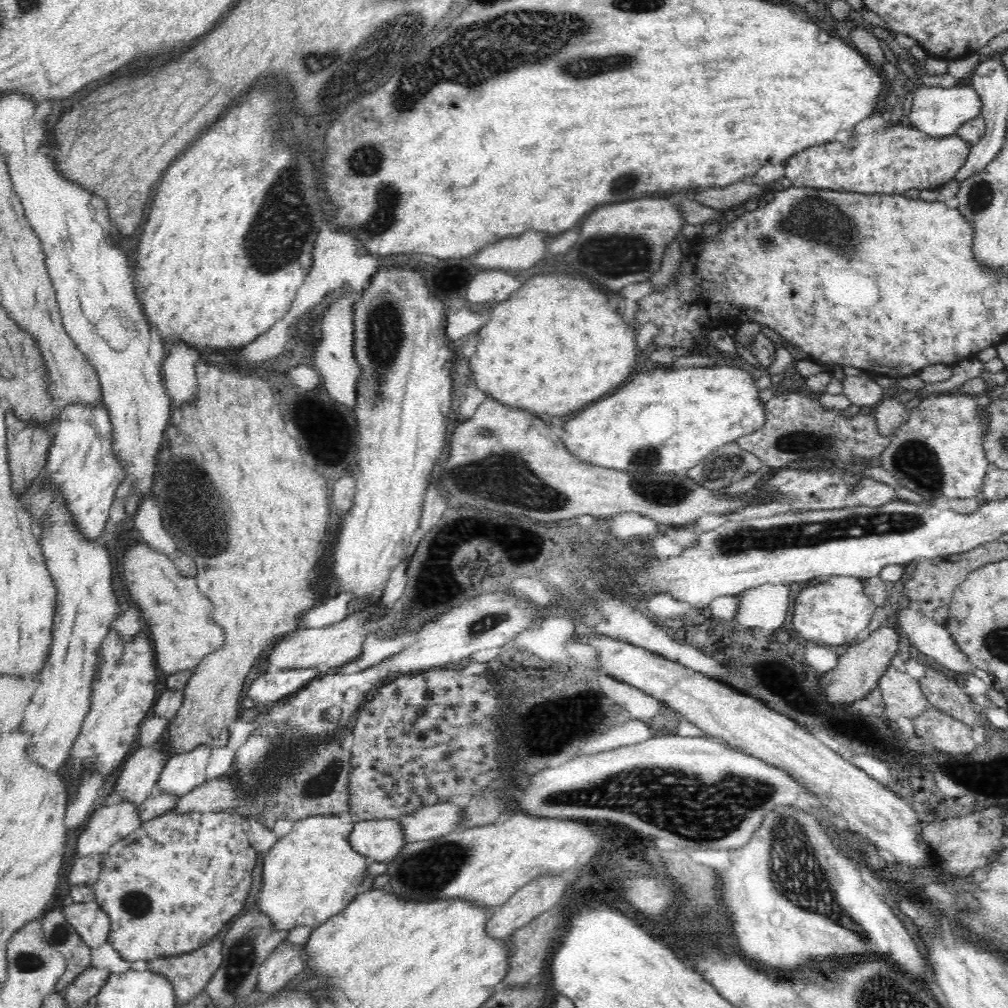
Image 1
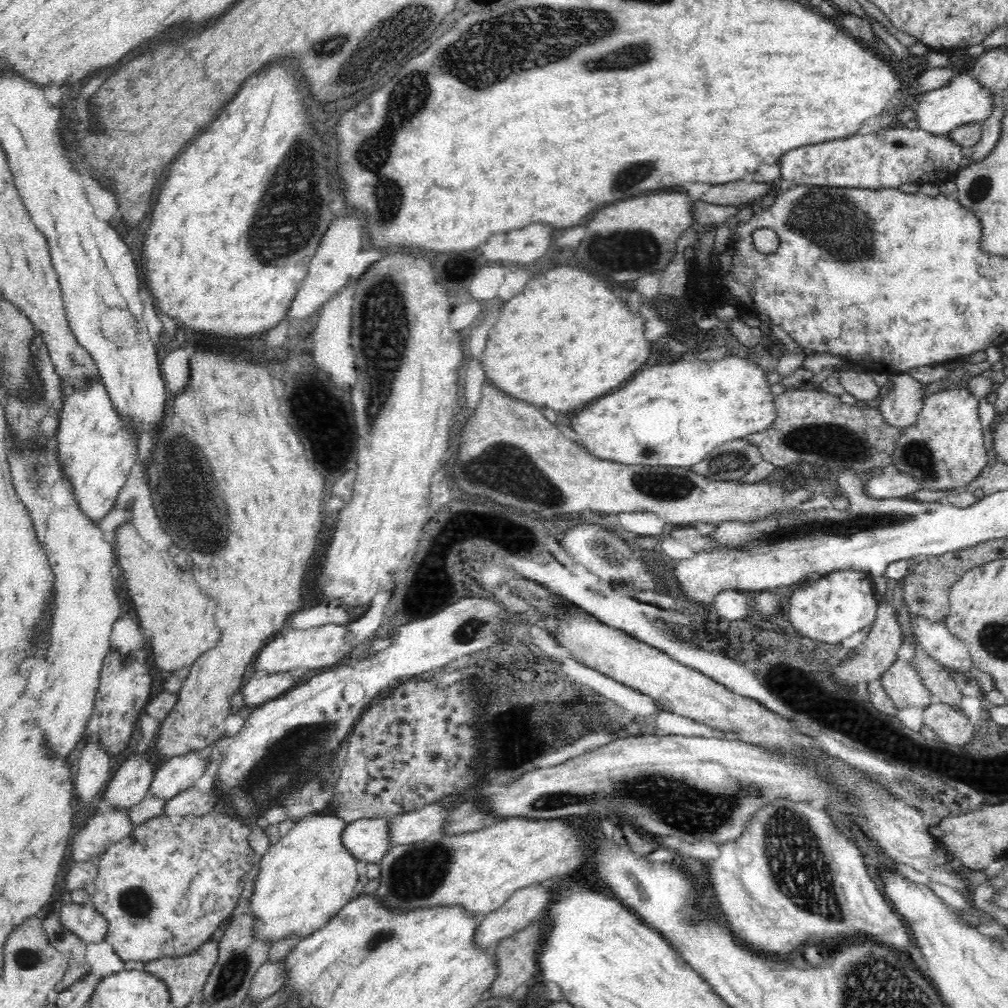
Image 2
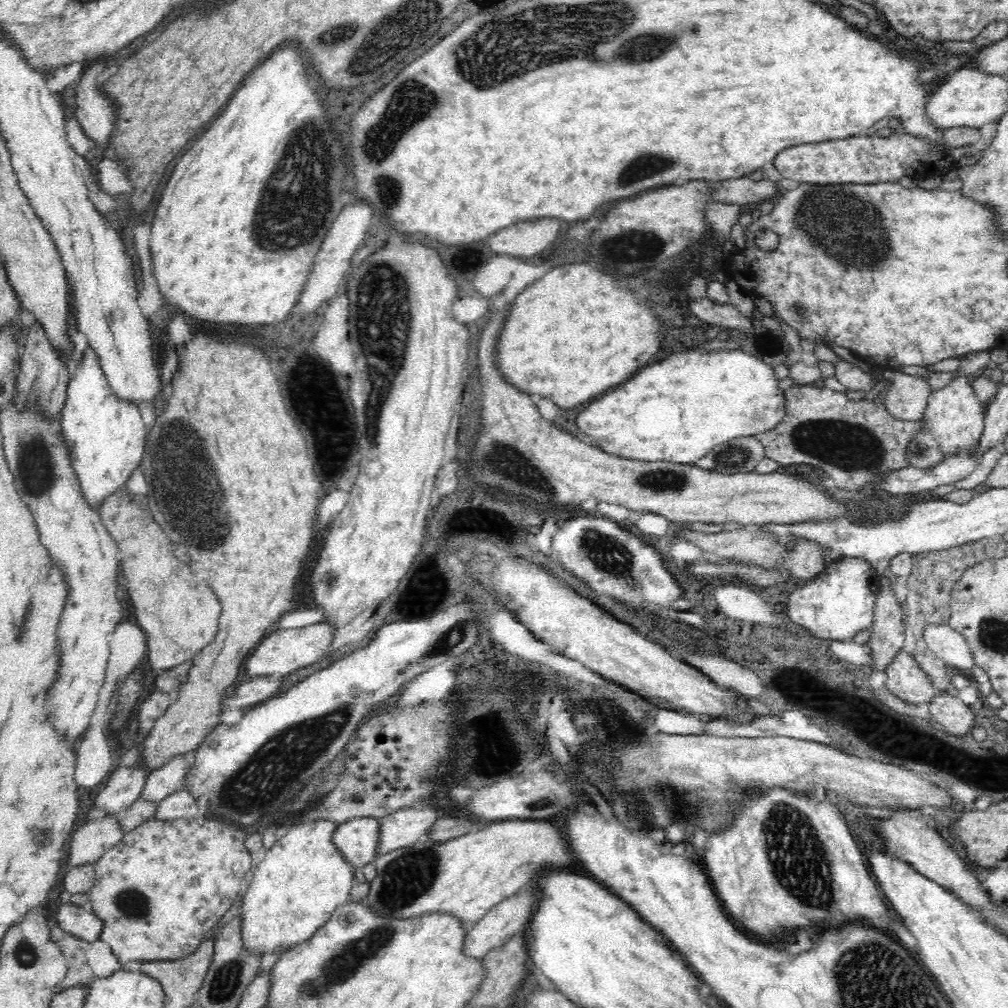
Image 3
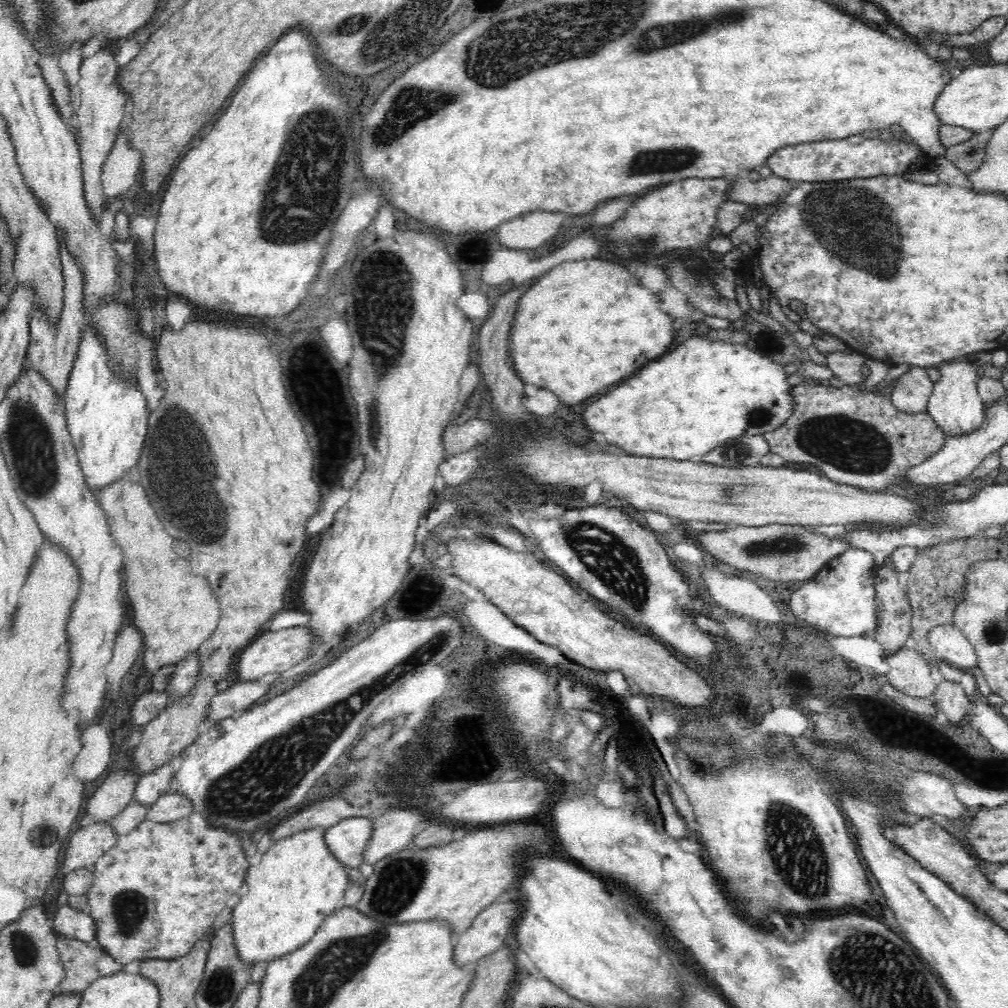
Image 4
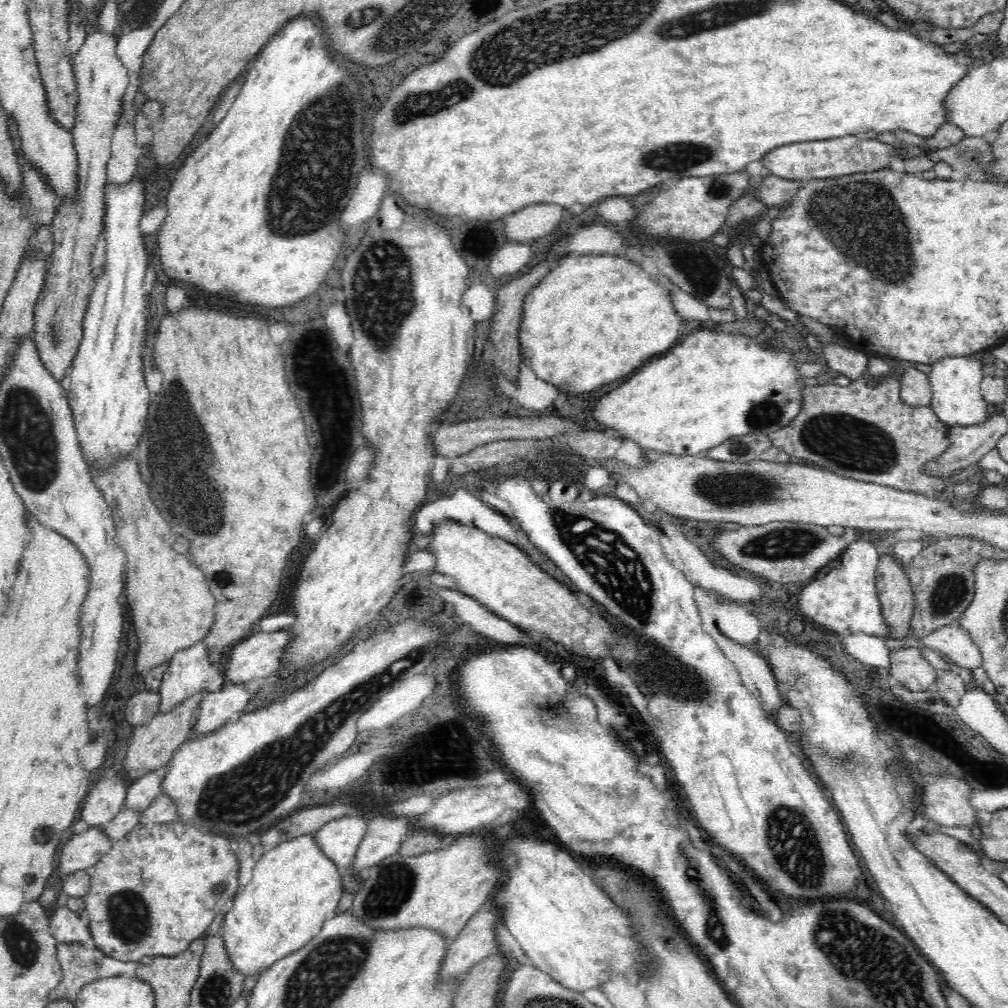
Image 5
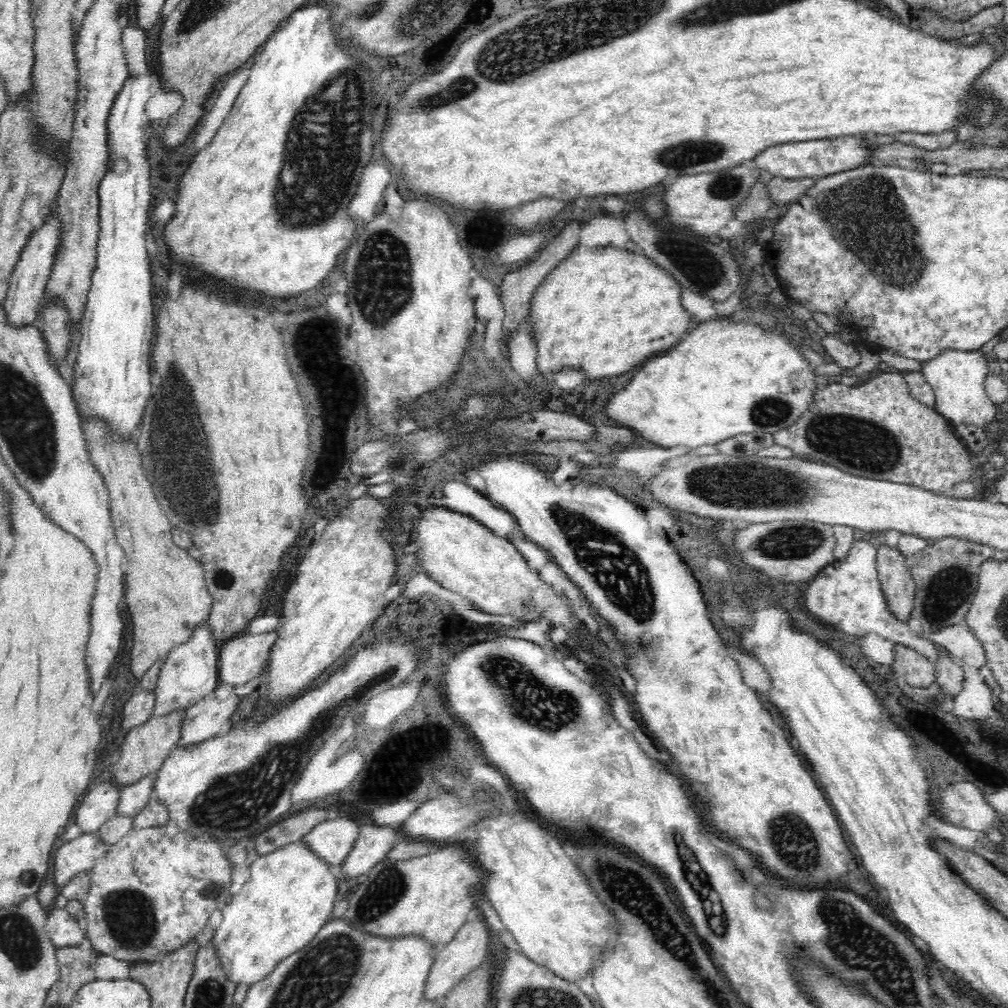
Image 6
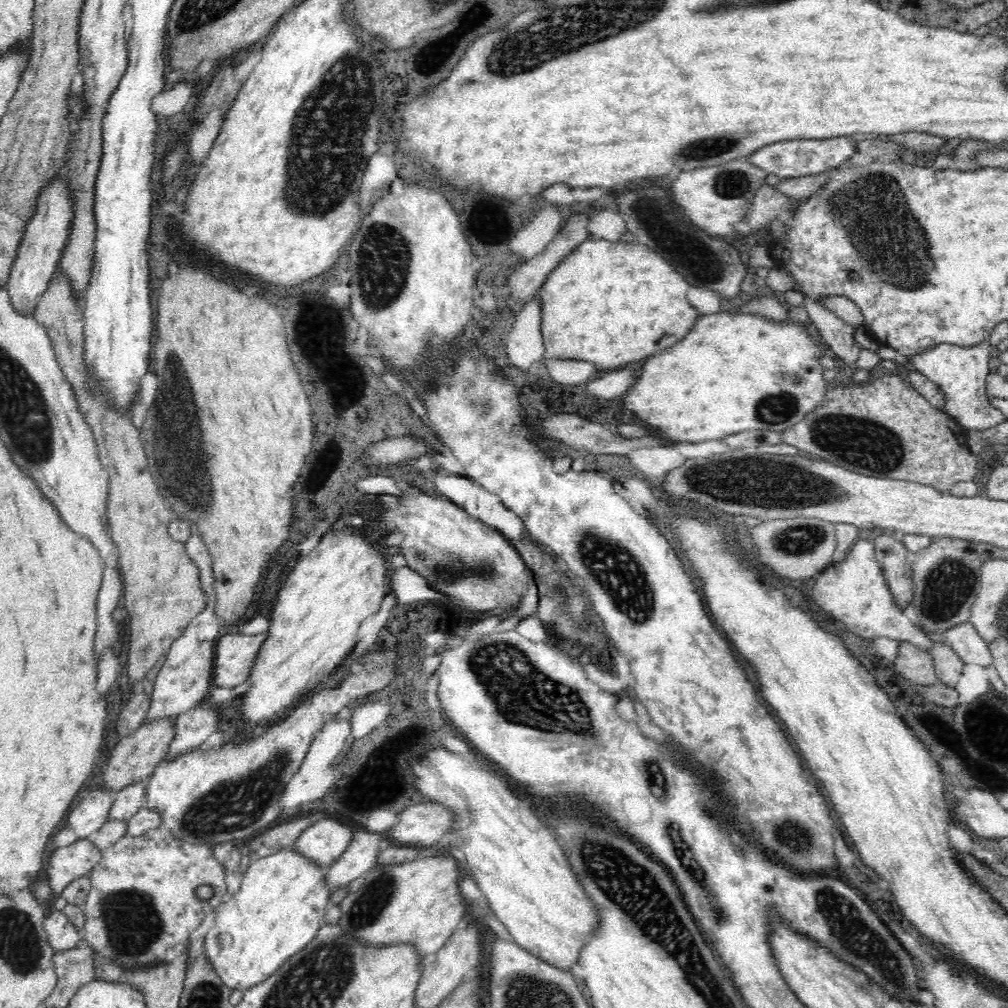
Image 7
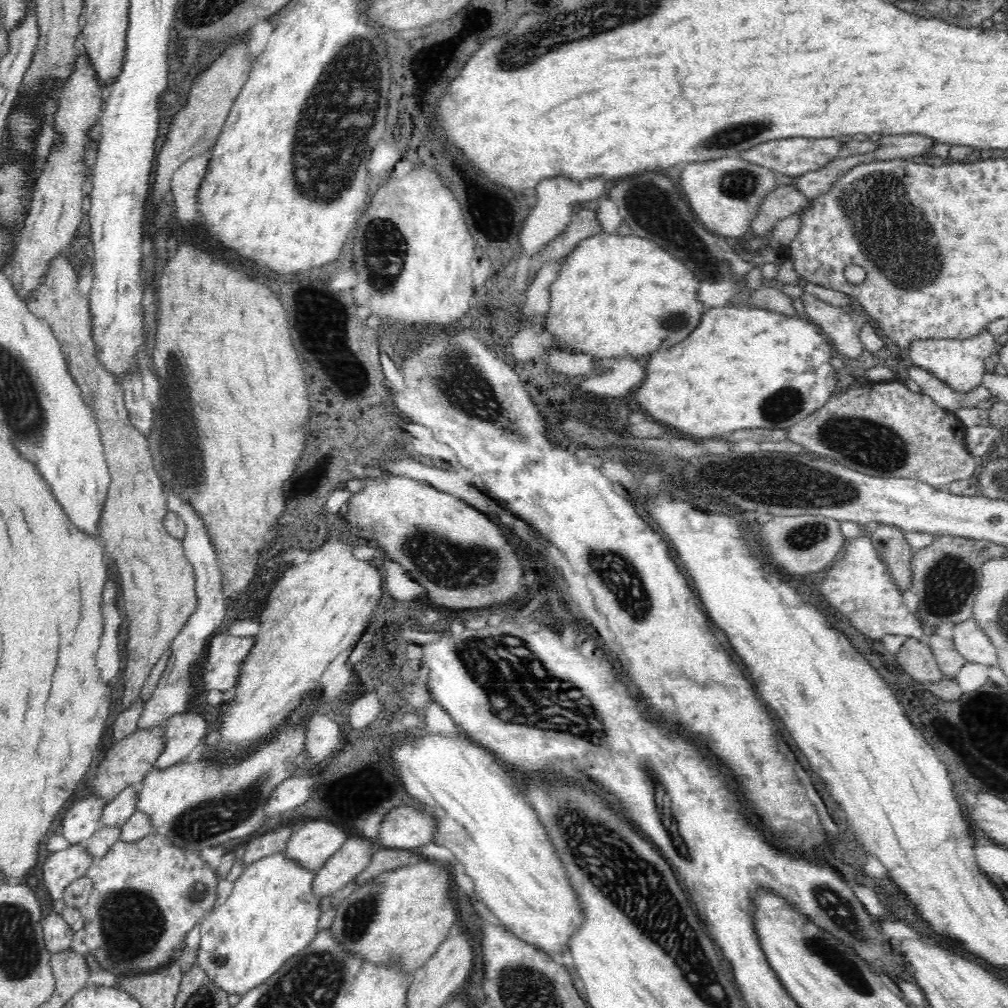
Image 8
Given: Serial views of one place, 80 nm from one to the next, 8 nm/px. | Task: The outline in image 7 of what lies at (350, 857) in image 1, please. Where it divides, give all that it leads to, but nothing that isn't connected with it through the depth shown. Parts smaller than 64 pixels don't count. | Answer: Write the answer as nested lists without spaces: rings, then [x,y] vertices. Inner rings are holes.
[[[292,846],[250,862],[243,873],[238,891],[215,908],[214,926],[204,937],[207,961],[226,986],[245,991],[261,983],[274,974],[290,956],[306,948],[308,943],[316,938],[324,924],[326,904],[332,894],[332,890],[325,885],[325,874],[325,869],[296,853]]]

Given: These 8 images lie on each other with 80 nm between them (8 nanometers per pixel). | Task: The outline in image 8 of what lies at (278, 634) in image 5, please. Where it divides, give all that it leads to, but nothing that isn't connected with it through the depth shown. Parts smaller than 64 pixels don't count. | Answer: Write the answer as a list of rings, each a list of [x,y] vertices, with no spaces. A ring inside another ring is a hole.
[[[229,632],[212,635],[199,670],[202,690],[225,691],[235,686],[242,663],[254,643],[255,636],[232,636]]]

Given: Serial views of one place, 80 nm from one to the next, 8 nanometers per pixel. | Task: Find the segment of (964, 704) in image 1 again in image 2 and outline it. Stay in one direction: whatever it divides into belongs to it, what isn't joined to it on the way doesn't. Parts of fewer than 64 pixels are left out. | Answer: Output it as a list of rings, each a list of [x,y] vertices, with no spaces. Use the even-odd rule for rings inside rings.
[[[913,634],[912,638],[912,644],[908,640],[903,640],[899,650],[900,657],[916,660],[916,668],[924,687],[928,688],[932,694],[938,695],[942,703],[963,711],[960,705],[959,684],[950,677],[950,672],[944,669],[944,665],[934,660],[920,647],[916,635]]]

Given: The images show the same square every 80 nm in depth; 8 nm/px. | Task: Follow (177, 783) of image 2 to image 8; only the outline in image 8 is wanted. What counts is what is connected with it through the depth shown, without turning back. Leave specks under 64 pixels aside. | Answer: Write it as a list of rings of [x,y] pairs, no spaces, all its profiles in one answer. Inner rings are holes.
[[[137,786],[127,787],[120,792],[110,803],[106,803],[102,812],[101,826],[122,826],[132,814],[135,814],[138,804],[139,788]]]

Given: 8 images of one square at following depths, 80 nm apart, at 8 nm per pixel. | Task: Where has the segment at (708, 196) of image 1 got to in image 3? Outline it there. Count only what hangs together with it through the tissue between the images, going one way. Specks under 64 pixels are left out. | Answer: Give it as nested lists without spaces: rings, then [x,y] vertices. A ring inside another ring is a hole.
[[[748,176],[716,181],[713,184],[712,200],[724,204],[750,204],[772,198],[778,190],[770,179],[751,180]]]

